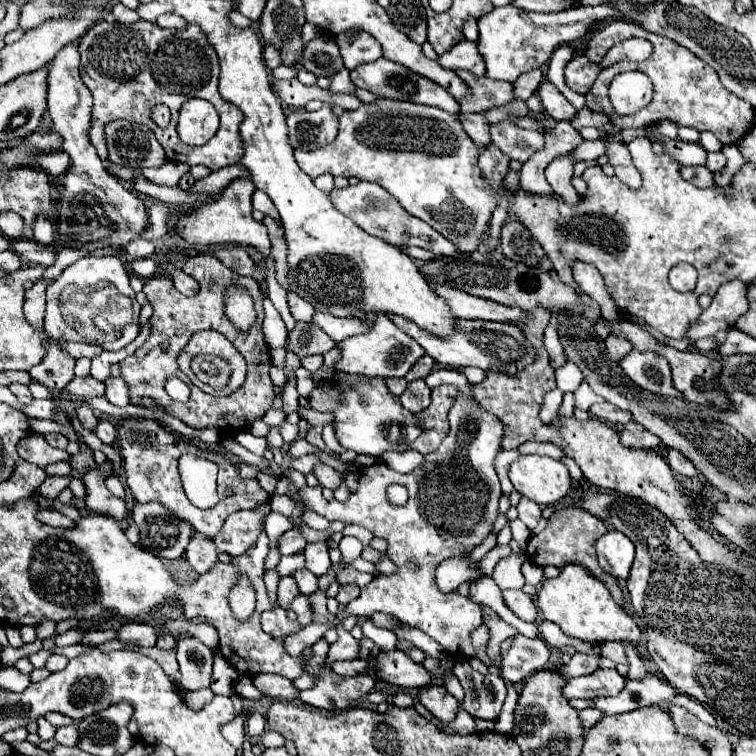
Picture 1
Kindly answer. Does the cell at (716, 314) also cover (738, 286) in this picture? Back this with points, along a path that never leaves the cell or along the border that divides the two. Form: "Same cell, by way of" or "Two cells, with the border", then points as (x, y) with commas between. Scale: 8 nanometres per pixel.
Same cell, by way of (728, 302)

